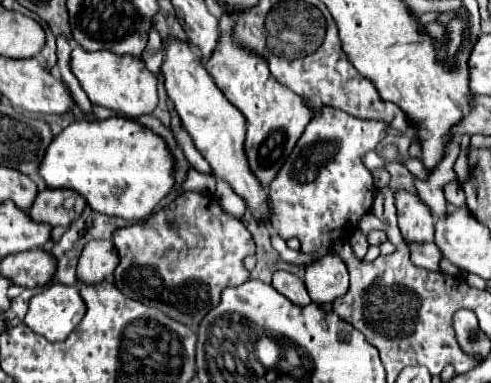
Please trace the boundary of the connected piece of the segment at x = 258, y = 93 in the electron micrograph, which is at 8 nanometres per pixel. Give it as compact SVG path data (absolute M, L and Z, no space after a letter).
M222 33L218 47L214 49L206 69L212 73L218 89L226 95L226 99L242 111L246 117L246 143L244 153L248 157L248 165L256 179L260 181L262 189L266 191L272 177L276 177L282 161L290 155L296 141L300 139L304 127L310 123L312 113L306 109L302 97L286 89L282 83L274 81L266 61L262 57L254 57L252 53L242 53L242 49L234 49L230 41L230 33Z

